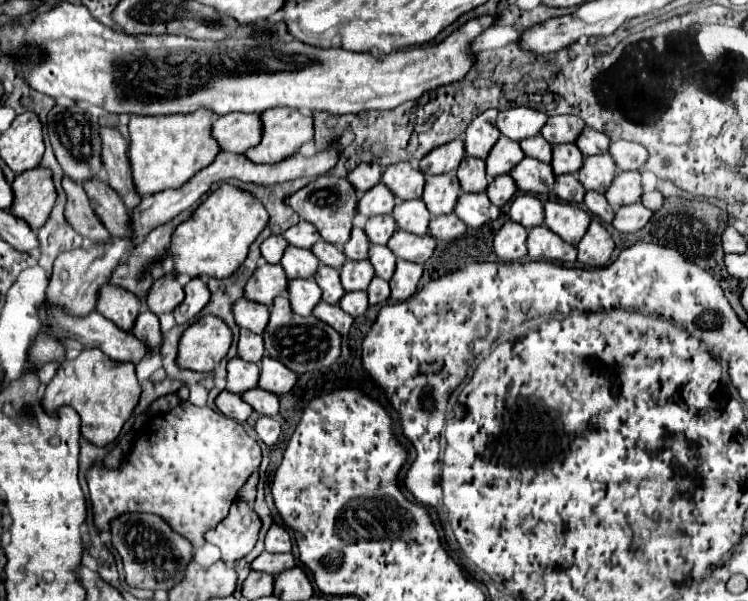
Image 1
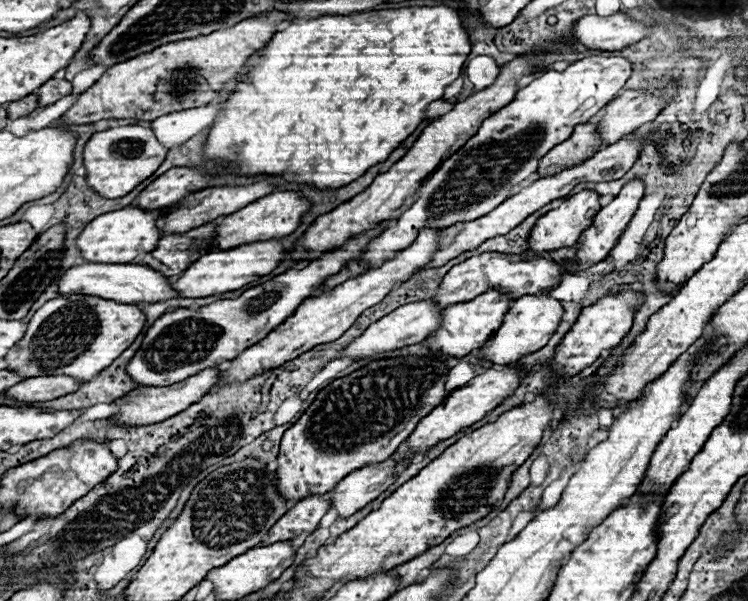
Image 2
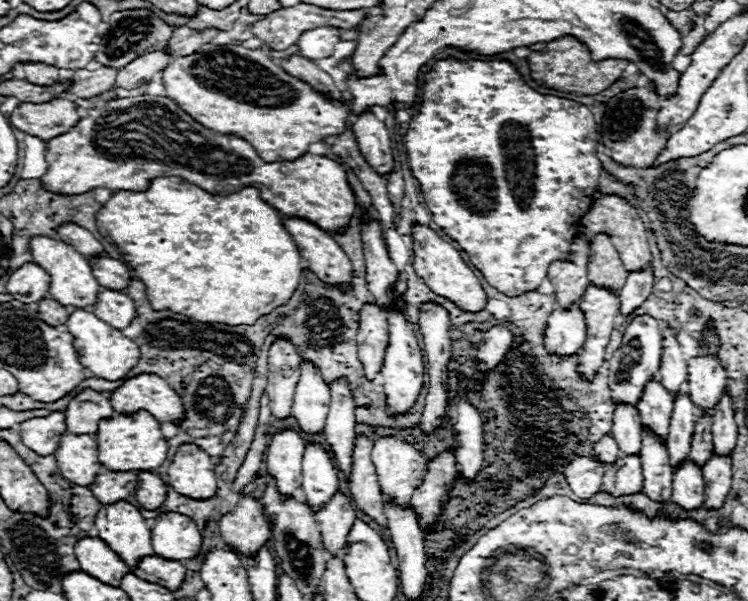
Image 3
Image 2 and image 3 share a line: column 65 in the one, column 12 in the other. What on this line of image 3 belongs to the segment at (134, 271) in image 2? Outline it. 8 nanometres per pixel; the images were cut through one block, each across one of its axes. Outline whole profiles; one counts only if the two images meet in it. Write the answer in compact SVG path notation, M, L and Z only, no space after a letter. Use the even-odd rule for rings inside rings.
M24 264L10 274L6 288L20 302L40 302L50 294L50 276L38 264Z

